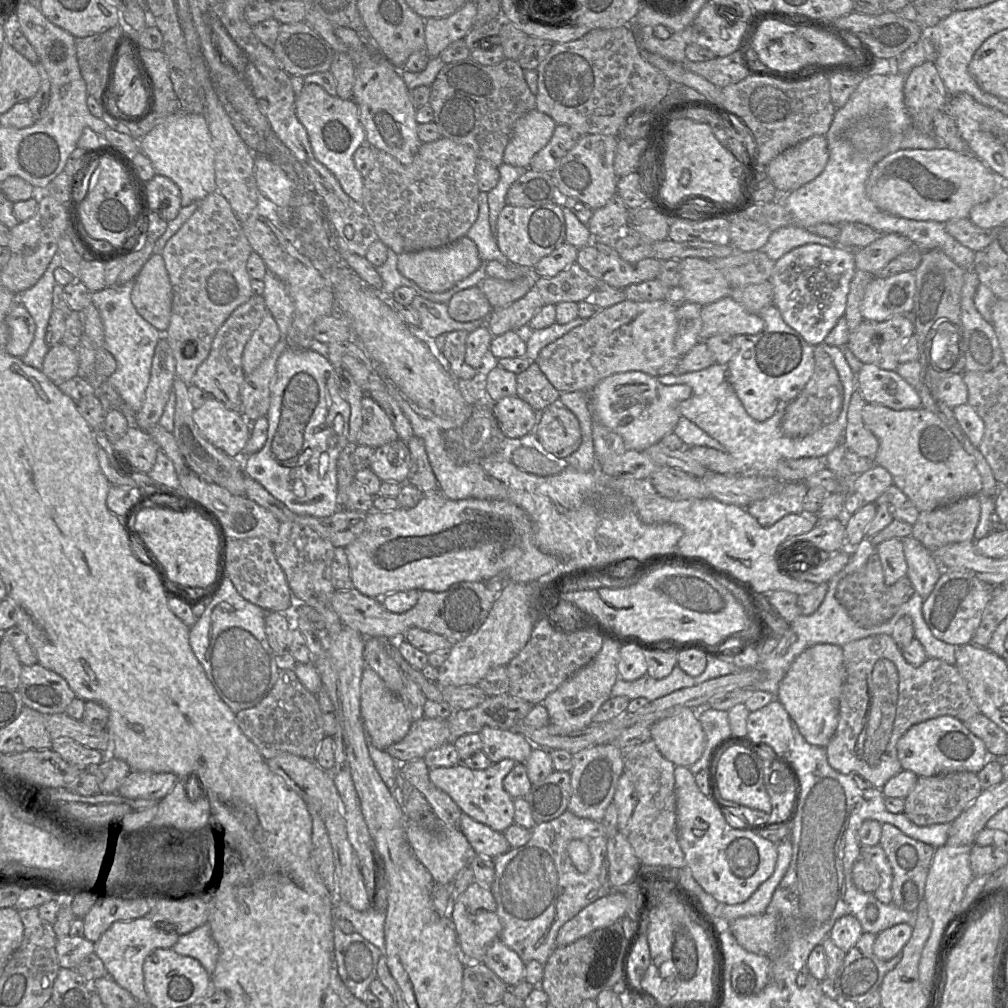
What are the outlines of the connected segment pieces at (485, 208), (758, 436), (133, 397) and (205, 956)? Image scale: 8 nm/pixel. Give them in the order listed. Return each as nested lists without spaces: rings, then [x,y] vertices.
[[[480,191],[478,196],[479,213],[476,221],[467,231],[466,236],[474,241],[477,246],[479,256],[483,262],[497,260],[503,265],[513,270],[517,278],[533,275],[533,268],[513,264],[500,251],[495,235],[492,233],[489,224],[489,204],[488,193]]]
[[[823,343],[822,348],[832,359],[843,385],[842,409],[835,422],[804,437],[791,438],[783,434],[781,421],[787,405],[779,407],[766,421],[757,422],[752,419],[731,386],[724,365],[714,363],[700,371],[668,374],[657,377],[657,380],[664,385],[687,385],[691,388],[691,396],[678,405],[681,417],[693,422],[717,440],[724,451],[741,461],[745,474],[740,475],[774,476],[774,469],[782,459],[825,458],[839,444],[844,444],[848,407],[851,396],[856,391],[856,373],[849,366],[842,348]]]
[[[134,280],[107,286],[92,292],[91,299],[99,311],[104,326],[104,348],[113,355],[117,363],[116,370],[107,380],[118,391],[123,401],[134,412],[138,412],[150,381],[155,349],[164,333],[158,331],[137,312],[131,301],[133,286]]]
[[[205,923],[189,933],[179,935],[172,949],[180,955],[193,957],[202,964],[210,977],[206,996],[211,996],[216,990],[211,975],[217,963],[219,949],[211,936],[210,925]]]

